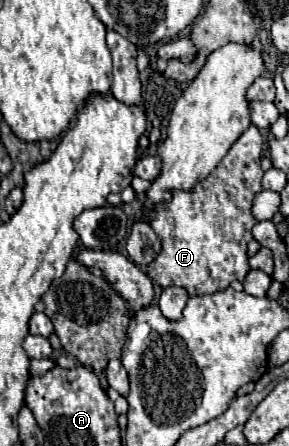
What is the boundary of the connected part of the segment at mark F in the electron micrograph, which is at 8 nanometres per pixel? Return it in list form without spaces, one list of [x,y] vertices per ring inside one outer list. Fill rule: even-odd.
[[[250,126],[228,150],[222,162],[210,172],[208,178],[198,182],[192,190],[172,190],[172,198],[168,202],[158,202],[156,206],[142,212],[144,220],[154,228],[162,242],[160,254],[146,266],[146,274],[162,288],[182,286],[190,296],[196,294],[212,294],[216,290],[224,290],[234,280],[244,280],[248,274],[248,254],[246,246],[252,240],[252,226],[256,218],[252,216],[252,198],[262,190],[264,170],[260,168],[264,138],[258,128]]]

